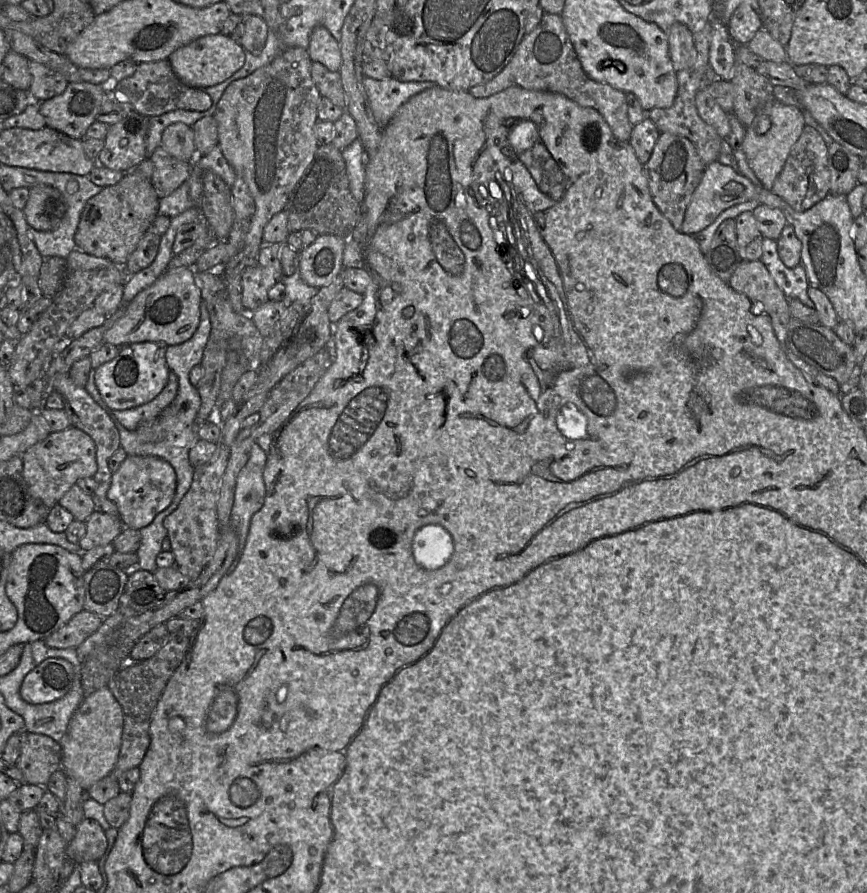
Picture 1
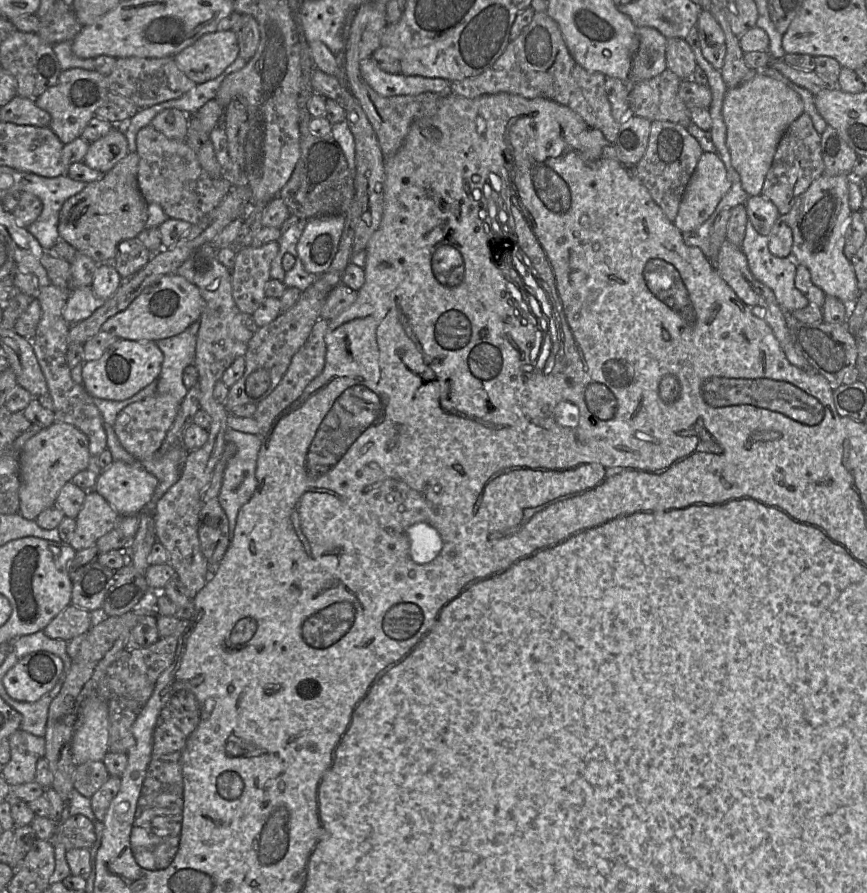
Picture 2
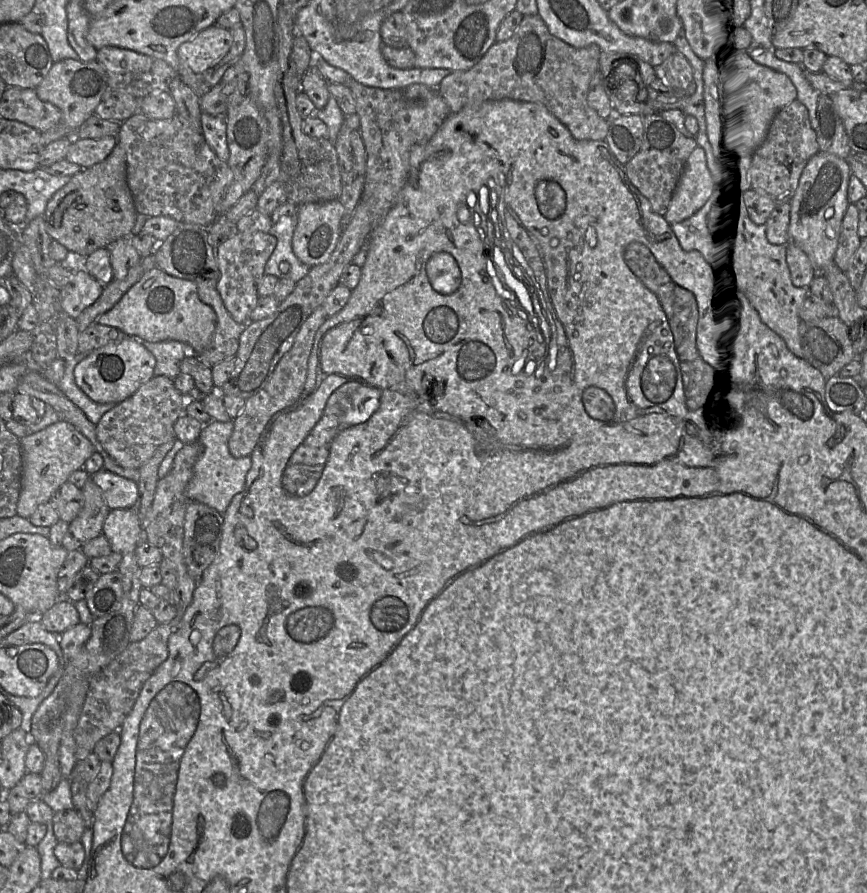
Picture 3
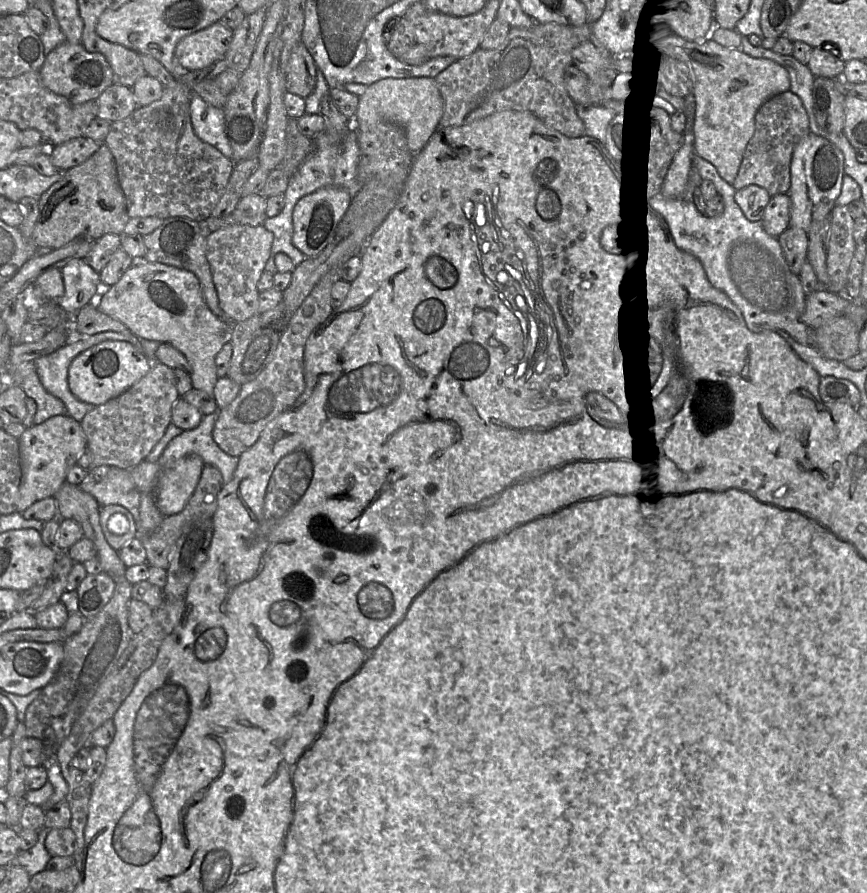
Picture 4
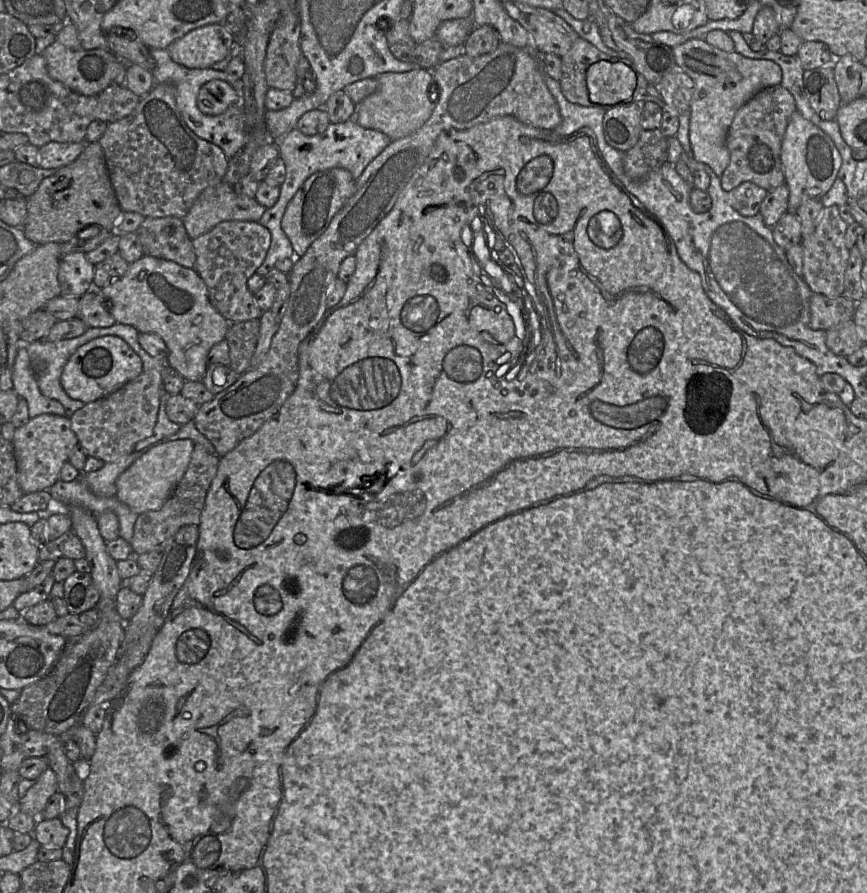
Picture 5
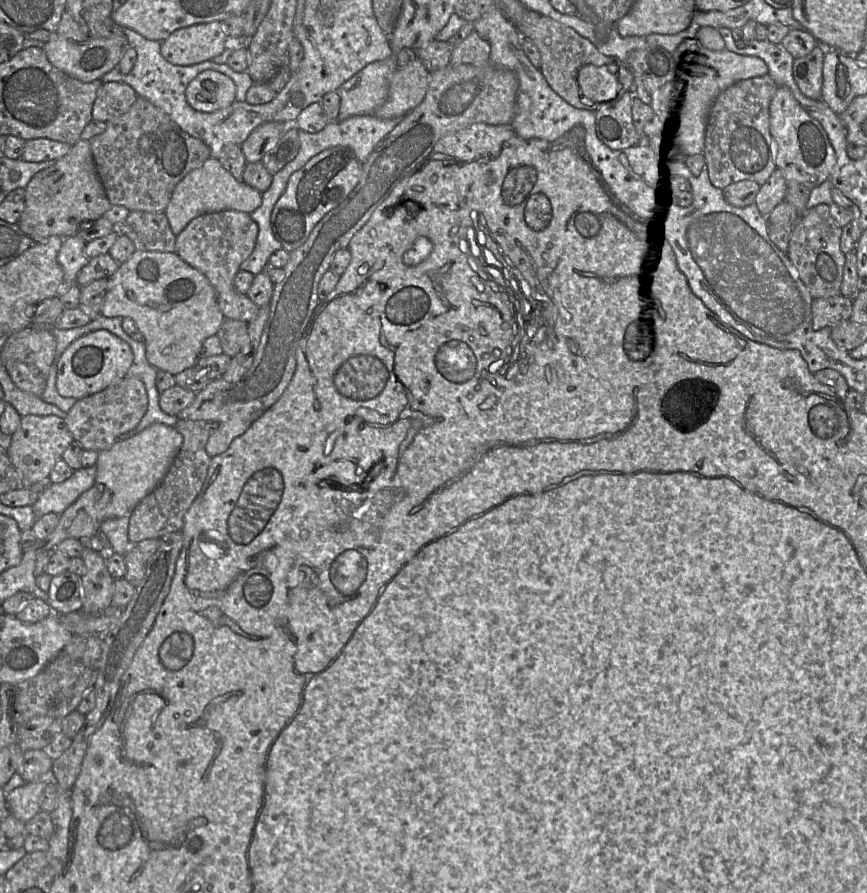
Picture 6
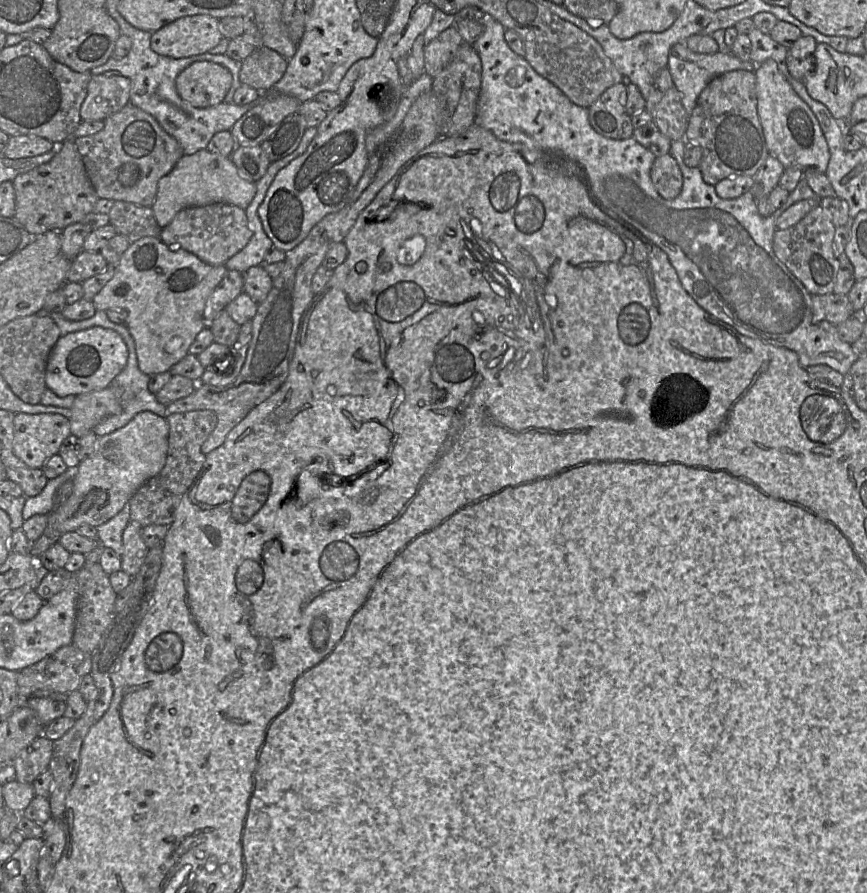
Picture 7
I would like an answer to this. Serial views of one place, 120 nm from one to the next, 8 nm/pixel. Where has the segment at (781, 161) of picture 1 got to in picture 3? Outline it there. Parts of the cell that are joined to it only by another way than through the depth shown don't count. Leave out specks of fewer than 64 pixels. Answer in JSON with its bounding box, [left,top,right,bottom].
[702,49,796,199]

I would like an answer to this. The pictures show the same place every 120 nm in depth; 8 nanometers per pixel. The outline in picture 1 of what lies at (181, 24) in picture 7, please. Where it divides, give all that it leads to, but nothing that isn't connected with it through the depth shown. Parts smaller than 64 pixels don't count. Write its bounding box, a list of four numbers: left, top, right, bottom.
[169,33,245,90]

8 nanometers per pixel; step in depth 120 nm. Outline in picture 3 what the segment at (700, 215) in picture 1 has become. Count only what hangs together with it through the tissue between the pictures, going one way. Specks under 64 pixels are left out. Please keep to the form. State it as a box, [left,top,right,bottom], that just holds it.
[664,146,712,224]

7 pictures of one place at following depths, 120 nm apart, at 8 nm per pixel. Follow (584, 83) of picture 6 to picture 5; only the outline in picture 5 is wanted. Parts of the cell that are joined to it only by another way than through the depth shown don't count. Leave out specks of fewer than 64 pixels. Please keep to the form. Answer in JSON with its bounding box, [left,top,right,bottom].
[586,61,636,109]

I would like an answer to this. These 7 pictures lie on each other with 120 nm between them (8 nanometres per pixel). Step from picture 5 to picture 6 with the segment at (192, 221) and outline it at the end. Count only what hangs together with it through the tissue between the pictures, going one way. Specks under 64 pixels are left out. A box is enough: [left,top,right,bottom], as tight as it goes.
[164,157,261,235]

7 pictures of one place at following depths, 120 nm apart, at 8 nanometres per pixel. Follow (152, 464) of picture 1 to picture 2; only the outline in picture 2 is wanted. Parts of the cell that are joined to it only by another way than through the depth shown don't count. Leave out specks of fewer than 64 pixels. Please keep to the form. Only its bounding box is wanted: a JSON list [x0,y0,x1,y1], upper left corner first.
[94,461,157,516]

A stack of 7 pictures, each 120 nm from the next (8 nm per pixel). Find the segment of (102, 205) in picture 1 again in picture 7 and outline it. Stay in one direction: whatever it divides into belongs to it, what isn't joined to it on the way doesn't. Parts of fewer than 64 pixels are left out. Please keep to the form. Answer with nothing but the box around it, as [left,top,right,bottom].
[12,137,100,237]

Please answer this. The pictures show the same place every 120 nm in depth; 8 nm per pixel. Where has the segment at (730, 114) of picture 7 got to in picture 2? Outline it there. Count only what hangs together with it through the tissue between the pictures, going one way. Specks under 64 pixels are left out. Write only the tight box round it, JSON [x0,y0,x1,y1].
[761,112,825,215]

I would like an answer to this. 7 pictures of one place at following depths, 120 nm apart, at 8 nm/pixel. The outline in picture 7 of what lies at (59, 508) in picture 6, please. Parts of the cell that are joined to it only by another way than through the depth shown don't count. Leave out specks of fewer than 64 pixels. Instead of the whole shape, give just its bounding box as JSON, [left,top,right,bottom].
[22,468,75,520]

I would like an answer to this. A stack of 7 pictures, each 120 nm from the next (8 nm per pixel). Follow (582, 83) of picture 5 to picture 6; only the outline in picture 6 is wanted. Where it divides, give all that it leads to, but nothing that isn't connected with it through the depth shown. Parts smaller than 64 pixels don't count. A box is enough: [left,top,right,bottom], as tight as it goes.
[518,9,634,111]

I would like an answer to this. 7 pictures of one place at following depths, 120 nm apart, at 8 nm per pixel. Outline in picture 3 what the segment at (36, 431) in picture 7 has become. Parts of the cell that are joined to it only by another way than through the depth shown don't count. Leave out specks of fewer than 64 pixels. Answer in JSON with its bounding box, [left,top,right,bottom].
[17,419,95,519]

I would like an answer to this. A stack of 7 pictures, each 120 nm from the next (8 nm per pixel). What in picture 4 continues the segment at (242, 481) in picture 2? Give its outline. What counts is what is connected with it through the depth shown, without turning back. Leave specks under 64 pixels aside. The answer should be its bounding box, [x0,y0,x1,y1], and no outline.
[158,411,239,485]

